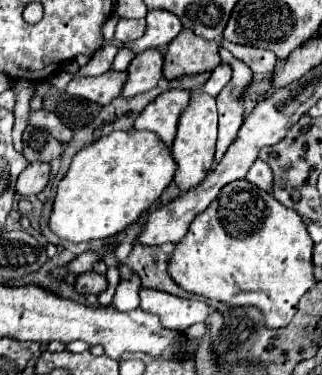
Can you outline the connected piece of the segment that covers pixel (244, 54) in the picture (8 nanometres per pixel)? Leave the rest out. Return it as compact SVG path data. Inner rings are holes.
M222 40L222 44L238 58L244 60L244 64L248 64L254 72L254 76L266 76L270 70L274 70L276 64L276 56L272 56L268 50L258 50L258 48L248 48L248 46L240 46L240 44L232 44Z

